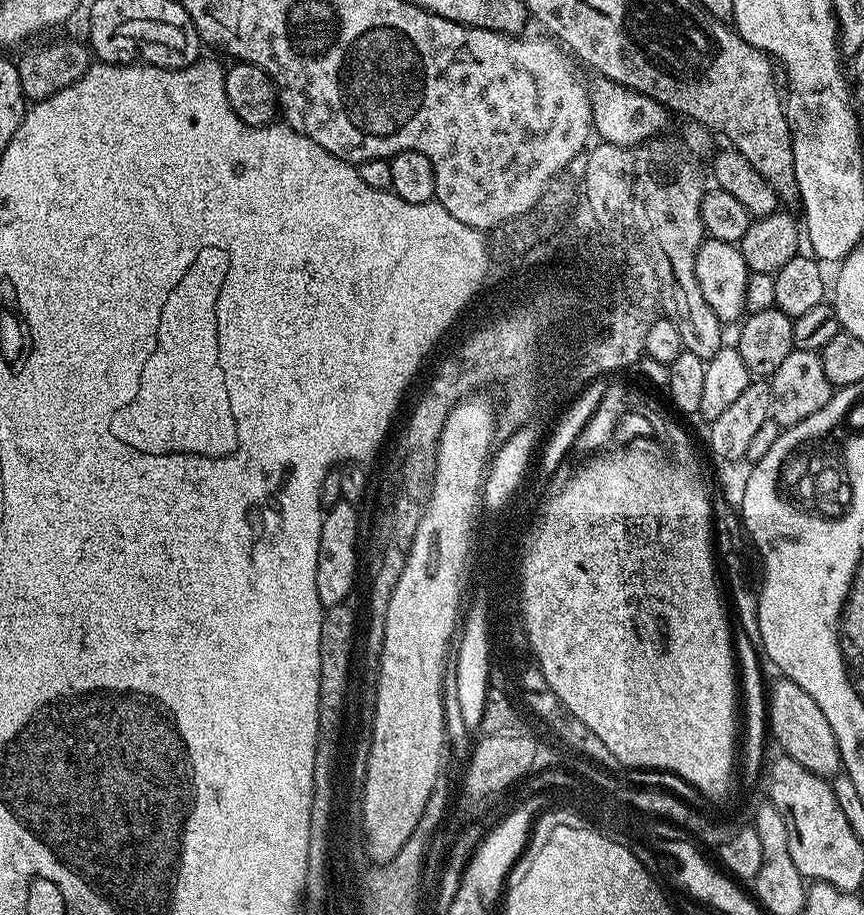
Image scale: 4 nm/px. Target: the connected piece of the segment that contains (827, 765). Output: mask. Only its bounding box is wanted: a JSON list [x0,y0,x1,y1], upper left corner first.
[767,678,842,778]

